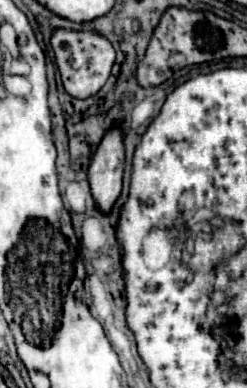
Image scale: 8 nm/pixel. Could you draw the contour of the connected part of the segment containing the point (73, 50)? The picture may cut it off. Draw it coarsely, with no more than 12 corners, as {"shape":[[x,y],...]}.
{"shape":[[54,28],[50,44],[70,96],[104,86],[114,48],[94,30]]}

